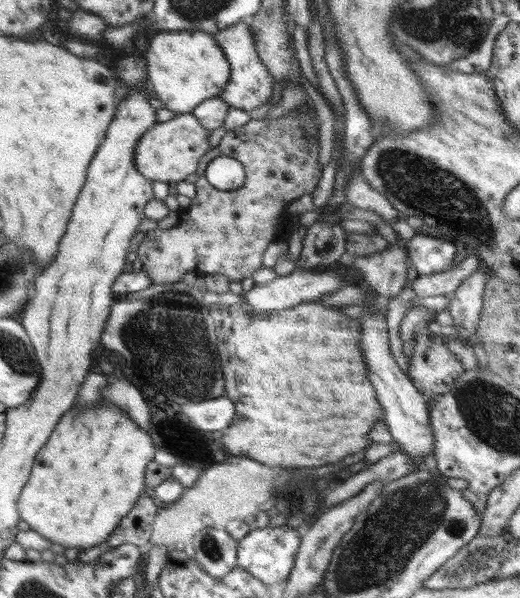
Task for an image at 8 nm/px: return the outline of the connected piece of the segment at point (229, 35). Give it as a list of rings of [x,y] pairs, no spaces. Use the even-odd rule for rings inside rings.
[[[251,17],[242,19],[242,21],[238,21],[238,23],[234,23],[234,25],[230,25],[214,34],[214,41],[222,49],[222,53],[228,59],[231,67],[230,79],[218,96],[230,108],[244,109],[248,112],[269,101],[275,83],[272,73],[268,73],[268,69],[264,67],[264,63],[262,63],[262,59],[260,59],[260,55],[254,47],[250,21]]]

